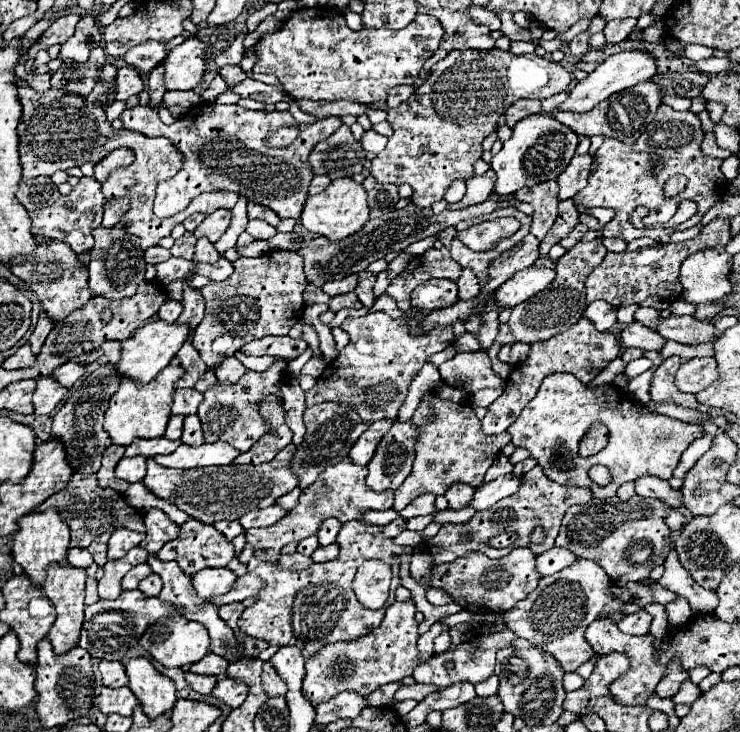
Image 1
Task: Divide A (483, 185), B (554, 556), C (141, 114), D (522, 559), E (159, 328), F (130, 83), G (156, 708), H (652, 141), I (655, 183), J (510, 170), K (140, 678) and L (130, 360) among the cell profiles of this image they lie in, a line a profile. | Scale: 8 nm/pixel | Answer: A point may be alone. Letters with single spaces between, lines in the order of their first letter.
A
B
C
D
E L
F
G K
H I
J

